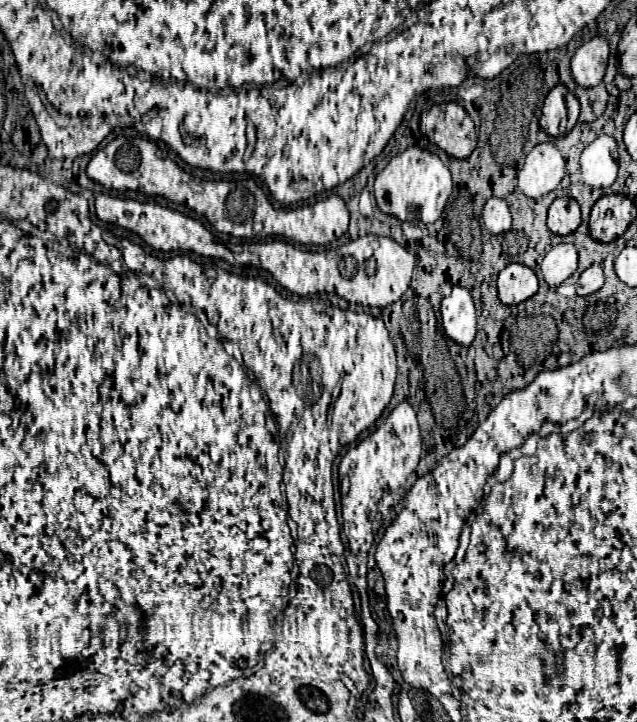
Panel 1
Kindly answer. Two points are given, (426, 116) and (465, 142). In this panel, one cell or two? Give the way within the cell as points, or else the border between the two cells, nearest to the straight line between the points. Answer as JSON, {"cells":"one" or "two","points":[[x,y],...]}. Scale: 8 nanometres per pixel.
{"cells":"one","points":[[455,133]]}

